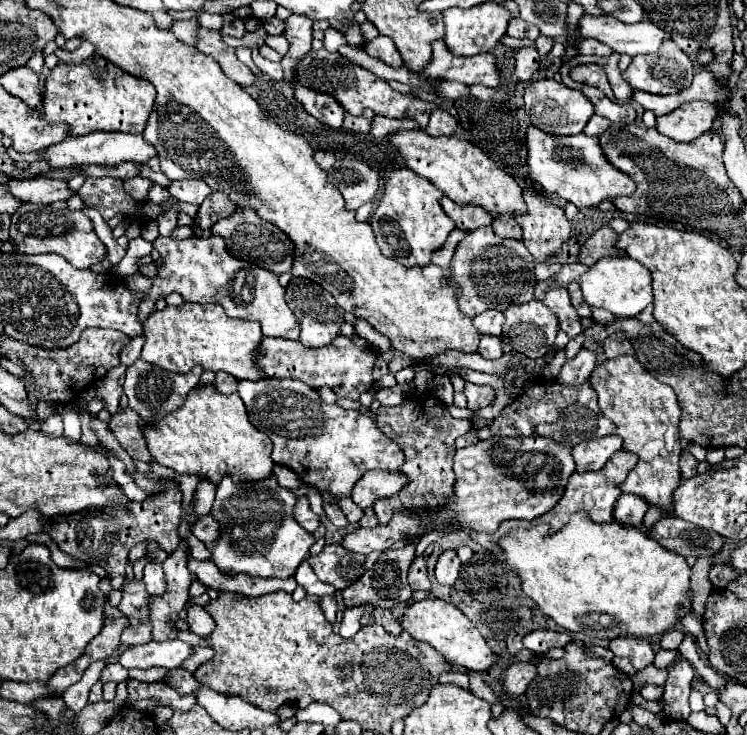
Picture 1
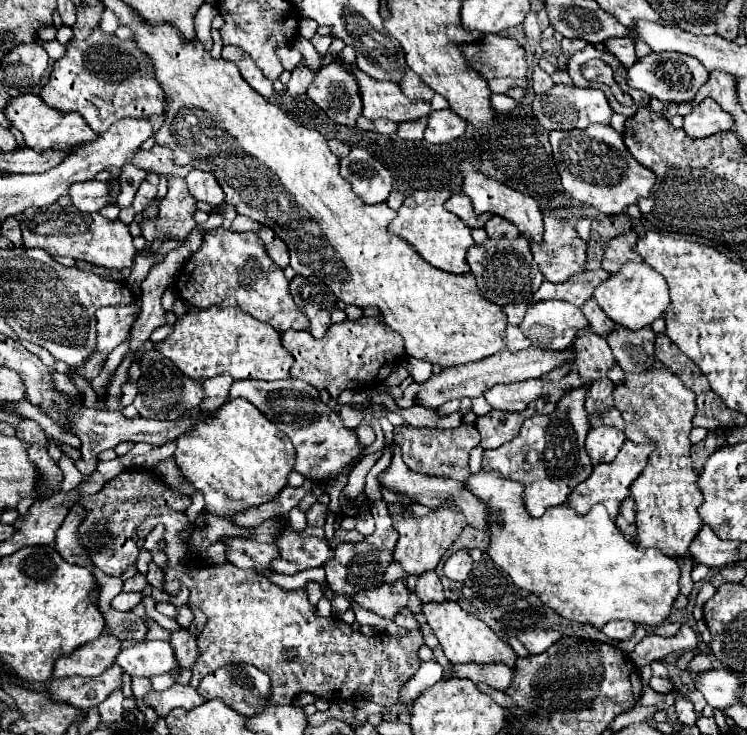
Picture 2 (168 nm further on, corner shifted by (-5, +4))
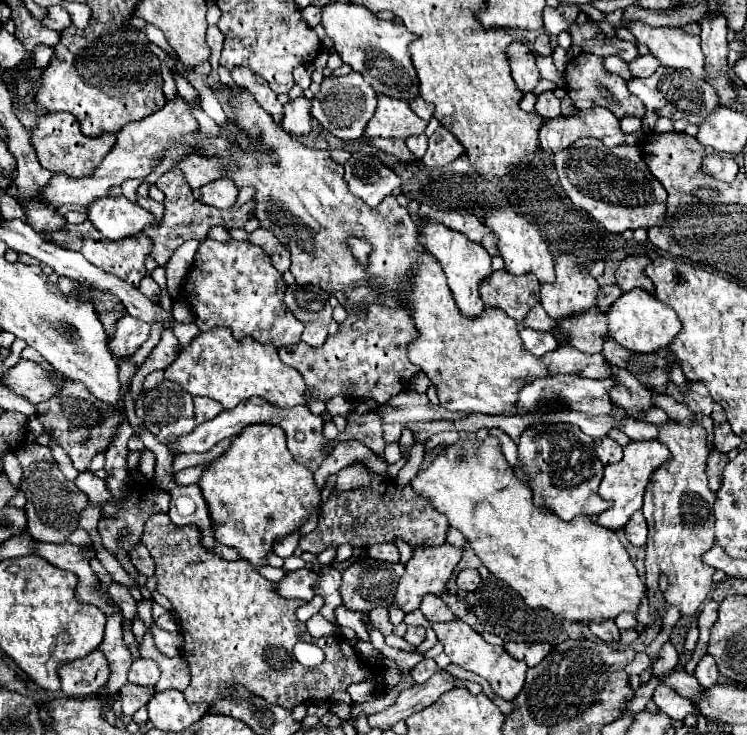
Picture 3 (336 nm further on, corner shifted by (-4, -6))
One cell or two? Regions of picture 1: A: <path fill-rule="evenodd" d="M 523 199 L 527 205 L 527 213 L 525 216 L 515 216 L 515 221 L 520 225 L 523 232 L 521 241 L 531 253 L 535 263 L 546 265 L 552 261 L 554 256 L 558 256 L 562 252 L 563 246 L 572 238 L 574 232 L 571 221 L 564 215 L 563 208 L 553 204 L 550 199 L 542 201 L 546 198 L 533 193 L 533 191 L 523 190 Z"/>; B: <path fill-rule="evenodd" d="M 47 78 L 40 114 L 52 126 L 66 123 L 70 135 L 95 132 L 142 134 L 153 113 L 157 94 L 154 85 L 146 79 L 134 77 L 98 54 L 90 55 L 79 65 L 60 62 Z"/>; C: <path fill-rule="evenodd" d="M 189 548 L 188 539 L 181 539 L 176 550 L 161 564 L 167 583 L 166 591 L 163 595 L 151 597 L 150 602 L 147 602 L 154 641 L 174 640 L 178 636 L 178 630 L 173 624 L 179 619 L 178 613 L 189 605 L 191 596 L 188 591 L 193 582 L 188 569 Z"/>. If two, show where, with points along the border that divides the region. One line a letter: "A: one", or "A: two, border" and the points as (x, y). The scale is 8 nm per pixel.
A: one
B: one
C: one

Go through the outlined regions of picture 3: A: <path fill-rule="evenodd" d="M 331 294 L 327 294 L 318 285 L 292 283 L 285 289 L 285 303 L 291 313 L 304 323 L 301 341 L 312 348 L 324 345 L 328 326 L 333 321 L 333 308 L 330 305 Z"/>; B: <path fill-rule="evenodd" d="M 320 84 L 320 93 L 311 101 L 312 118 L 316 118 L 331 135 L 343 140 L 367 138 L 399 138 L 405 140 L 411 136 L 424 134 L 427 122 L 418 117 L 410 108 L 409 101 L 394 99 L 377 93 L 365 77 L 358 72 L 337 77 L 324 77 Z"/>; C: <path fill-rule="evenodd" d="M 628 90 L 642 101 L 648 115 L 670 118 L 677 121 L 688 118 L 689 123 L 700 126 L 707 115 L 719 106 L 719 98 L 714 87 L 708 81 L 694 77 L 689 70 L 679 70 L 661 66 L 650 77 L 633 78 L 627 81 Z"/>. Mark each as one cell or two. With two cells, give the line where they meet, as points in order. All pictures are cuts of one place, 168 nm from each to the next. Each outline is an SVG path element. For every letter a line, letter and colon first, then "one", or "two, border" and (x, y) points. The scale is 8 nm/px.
A: one
B: two, border (379, 94), (375, 110), (364, 127), (364, 134)
C: one

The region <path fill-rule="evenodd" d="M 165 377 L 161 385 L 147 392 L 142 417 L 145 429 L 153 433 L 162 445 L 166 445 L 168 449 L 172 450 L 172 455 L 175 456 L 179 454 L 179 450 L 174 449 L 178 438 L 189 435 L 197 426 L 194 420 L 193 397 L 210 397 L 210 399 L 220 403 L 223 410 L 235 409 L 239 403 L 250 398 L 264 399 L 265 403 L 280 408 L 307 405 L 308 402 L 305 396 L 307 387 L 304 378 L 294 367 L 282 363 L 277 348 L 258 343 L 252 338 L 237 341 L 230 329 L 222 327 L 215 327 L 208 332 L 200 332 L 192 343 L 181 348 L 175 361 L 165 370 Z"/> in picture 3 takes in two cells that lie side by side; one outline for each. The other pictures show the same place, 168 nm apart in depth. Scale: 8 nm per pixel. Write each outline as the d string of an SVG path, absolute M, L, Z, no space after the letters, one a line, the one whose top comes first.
M215 327L208 332L200 332L192 343L181 348L175 361L165 370L165 379L178 383L182 389L190 393L193 397L204 396L217 401L222 405L223 410L235 409L239 403L250 398L264 399L265 403L270 403L280 408L292 408L297 405L307 405L306 382L302 375L294 369L282 363L278 356L277 348L271 345L258 343L252 338L245 338L237 341L230 329Z
M169 379L147 392L142 417L145 429L175 456L179 454L174 449L178 438L189 435L197 426L192 395Z

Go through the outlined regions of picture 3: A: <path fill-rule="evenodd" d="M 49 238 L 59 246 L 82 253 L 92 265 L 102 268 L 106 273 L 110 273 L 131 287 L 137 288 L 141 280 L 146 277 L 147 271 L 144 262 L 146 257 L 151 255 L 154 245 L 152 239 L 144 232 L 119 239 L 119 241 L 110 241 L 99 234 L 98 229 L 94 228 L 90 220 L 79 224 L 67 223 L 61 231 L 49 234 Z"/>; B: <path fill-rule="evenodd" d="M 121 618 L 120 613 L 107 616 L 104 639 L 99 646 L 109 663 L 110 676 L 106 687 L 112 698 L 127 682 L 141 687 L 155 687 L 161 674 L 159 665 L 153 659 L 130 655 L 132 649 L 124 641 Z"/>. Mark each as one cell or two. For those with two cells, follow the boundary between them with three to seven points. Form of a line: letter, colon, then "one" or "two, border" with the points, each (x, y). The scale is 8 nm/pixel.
A: one
B: two, border (134, 655), (127, 671), (127, 681)

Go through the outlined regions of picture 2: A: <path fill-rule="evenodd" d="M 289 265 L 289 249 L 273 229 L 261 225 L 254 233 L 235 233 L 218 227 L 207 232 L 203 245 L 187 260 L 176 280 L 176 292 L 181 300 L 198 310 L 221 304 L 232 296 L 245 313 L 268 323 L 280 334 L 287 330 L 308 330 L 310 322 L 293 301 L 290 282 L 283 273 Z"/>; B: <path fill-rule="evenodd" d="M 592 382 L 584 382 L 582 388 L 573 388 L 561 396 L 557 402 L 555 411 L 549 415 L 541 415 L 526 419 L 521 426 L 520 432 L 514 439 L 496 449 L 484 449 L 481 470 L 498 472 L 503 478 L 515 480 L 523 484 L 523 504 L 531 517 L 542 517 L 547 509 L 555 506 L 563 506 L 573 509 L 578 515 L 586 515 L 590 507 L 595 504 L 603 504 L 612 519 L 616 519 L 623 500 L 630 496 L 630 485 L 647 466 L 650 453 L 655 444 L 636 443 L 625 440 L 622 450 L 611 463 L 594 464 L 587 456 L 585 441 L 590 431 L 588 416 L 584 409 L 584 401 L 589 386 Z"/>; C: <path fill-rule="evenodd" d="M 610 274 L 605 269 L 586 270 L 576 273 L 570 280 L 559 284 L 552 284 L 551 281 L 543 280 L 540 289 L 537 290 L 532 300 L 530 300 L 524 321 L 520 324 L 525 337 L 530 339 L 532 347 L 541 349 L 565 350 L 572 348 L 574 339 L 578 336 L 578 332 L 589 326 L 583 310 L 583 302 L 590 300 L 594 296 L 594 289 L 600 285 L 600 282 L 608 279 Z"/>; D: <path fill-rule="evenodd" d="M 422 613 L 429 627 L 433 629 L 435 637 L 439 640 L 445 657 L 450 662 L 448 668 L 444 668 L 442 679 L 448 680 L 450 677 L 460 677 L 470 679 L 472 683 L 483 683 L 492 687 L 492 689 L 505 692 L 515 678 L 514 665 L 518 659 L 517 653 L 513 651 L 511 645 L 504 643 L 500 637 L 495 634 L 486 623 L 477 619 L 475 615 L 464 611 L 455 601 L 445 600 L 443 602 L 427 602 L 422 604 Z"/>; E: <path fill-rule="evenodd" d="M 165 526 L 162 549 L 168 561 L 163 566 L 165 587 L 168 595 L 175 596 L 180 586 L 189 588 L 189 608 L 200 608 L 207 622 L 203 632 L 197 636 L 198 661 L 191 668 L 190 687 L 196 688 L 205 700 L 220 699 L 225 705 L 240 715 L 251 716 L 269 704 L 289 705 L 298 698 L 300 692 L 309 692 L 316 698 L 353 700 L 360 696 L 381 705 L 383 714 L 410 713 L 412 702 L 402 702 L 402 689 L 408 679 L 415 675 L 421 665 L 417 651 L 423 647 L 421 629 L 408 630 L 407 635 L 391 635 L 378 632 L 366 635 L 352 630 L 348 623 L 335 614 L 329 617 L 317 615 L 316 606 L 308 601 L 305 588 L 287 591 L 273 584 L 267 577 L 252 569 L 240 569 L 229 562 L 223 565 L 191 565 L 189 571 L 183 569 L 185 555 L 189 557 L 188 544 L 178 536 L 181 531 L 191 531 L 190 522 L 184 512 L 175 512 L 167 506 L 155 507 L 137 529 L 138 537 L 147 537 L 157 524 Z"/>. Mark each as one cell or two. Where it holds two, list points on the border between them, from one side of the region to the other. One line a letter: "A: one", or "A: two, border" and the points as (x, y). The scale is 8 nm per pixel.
A: two, border (254, 232), (258, 241), (265, 249), (266, 254), (283, 269)
B: two, border (594, 464), (586, 479), (569, 494), (566, 503)
C: two, border (531, 300), (553, 298), (564, 300), (579, 307)
D: two, border (450, 664), (469, 661), (483, 663), (499, 662), (513, 667)
E: two, border (197, 688), (199, 682), (216, 668), (246, 662), (269, 678), (267, 700), (270, 703)

